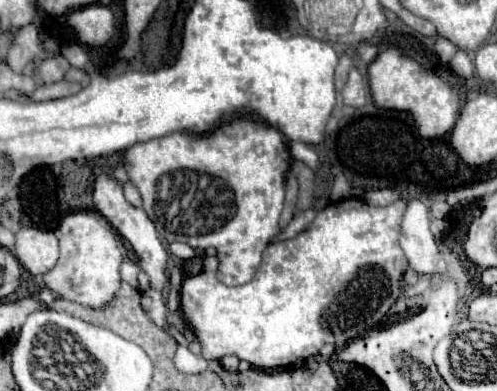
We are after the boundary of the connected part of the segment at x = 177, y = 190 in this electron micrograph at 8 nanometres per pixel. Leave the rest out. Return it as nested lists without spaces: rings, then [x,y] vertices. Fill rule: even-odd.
[[[237,115],[209,133],[175,131],[159,139],[133,145],[125,151],[125,169],[141,193],[143,209],[155,223],[157,233],[167,243],[187,243],[191,247],[215,247],[219,257],[219,281],[225,285],[243,285],[251,281],[261,263],[261,253],[269,239],[279,233],[279,215],[283,211],[285,181],[291,167],[291,155],[279,129]]]

